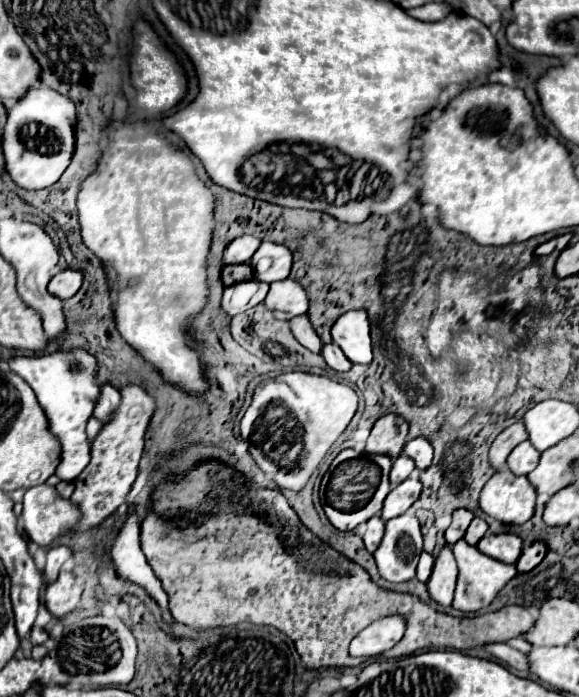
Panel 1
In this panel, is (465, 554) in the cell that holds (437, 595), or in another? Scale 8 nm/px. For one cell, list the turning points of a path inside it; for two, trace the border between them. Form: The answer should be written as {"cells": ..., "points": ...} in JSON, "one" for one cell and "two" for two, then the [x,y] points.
{"cells":"two","points":[[451,605],[453,601],[453,594],[455,593],[458,576],[458,568],[452,546]]}

